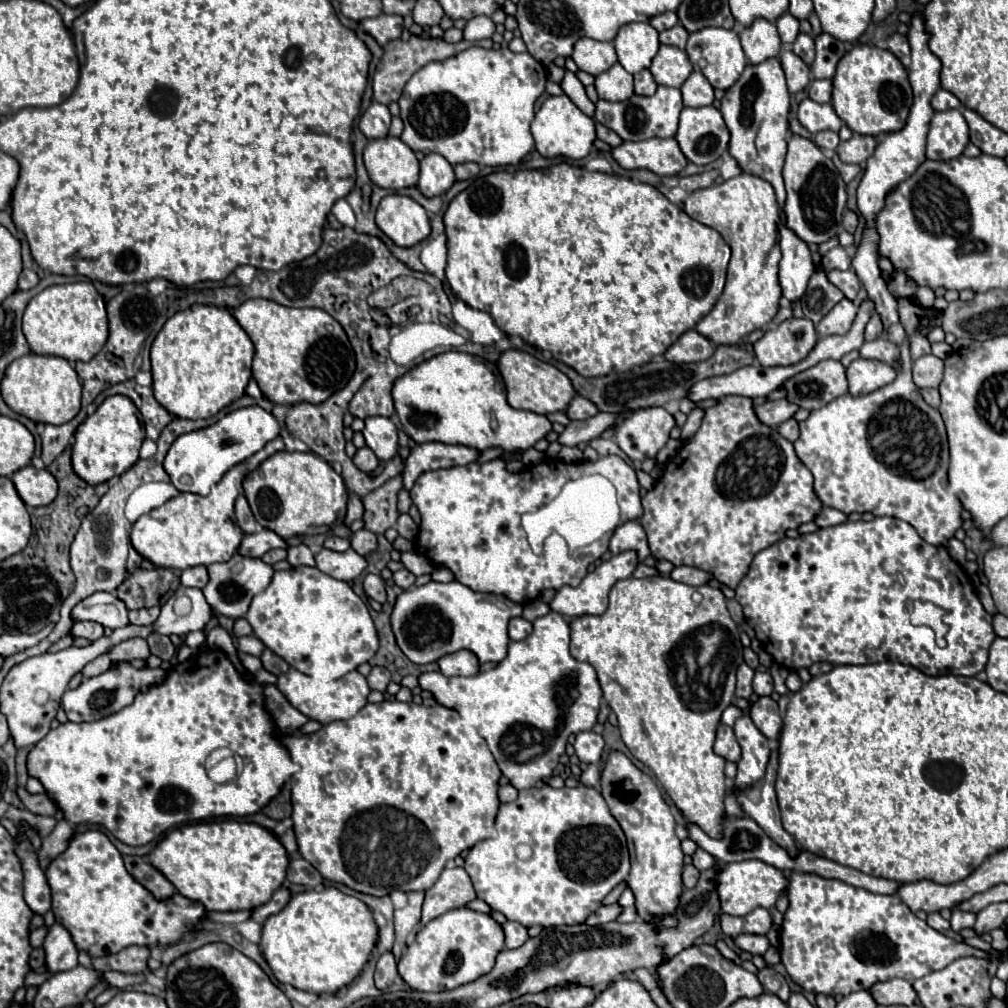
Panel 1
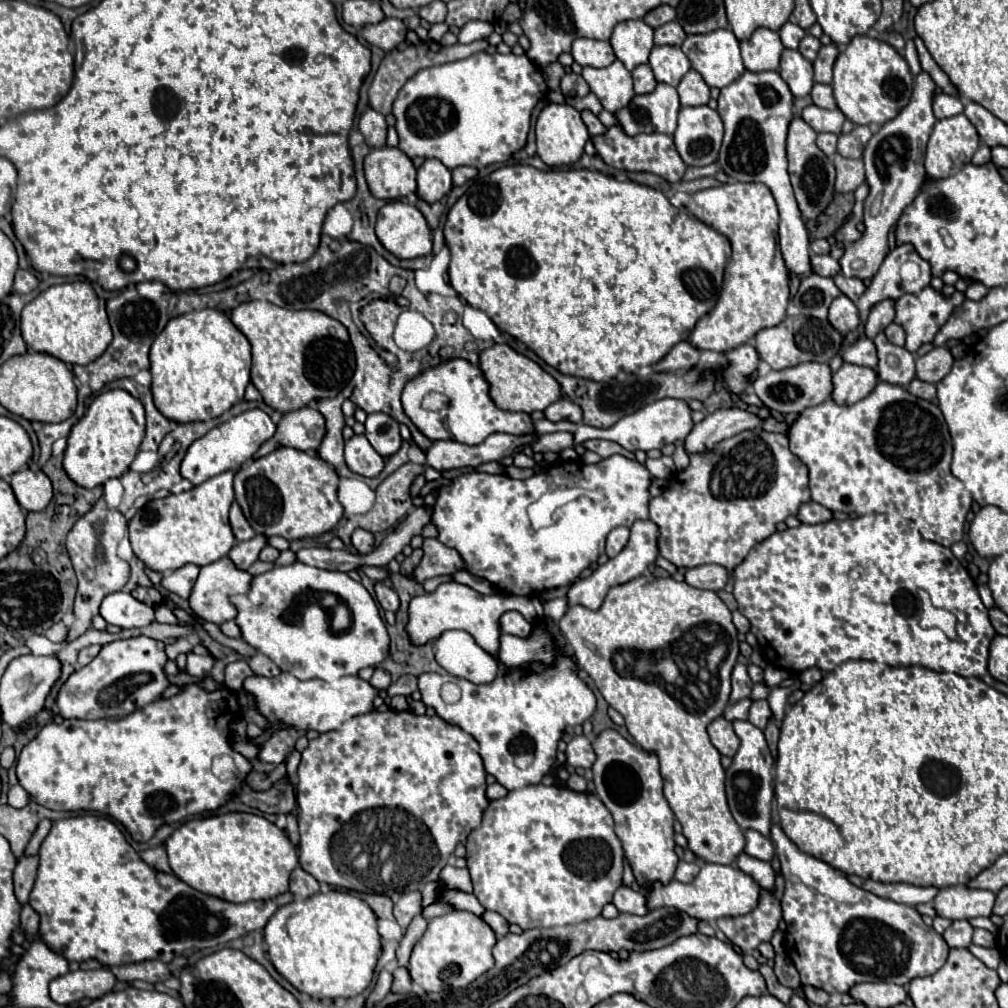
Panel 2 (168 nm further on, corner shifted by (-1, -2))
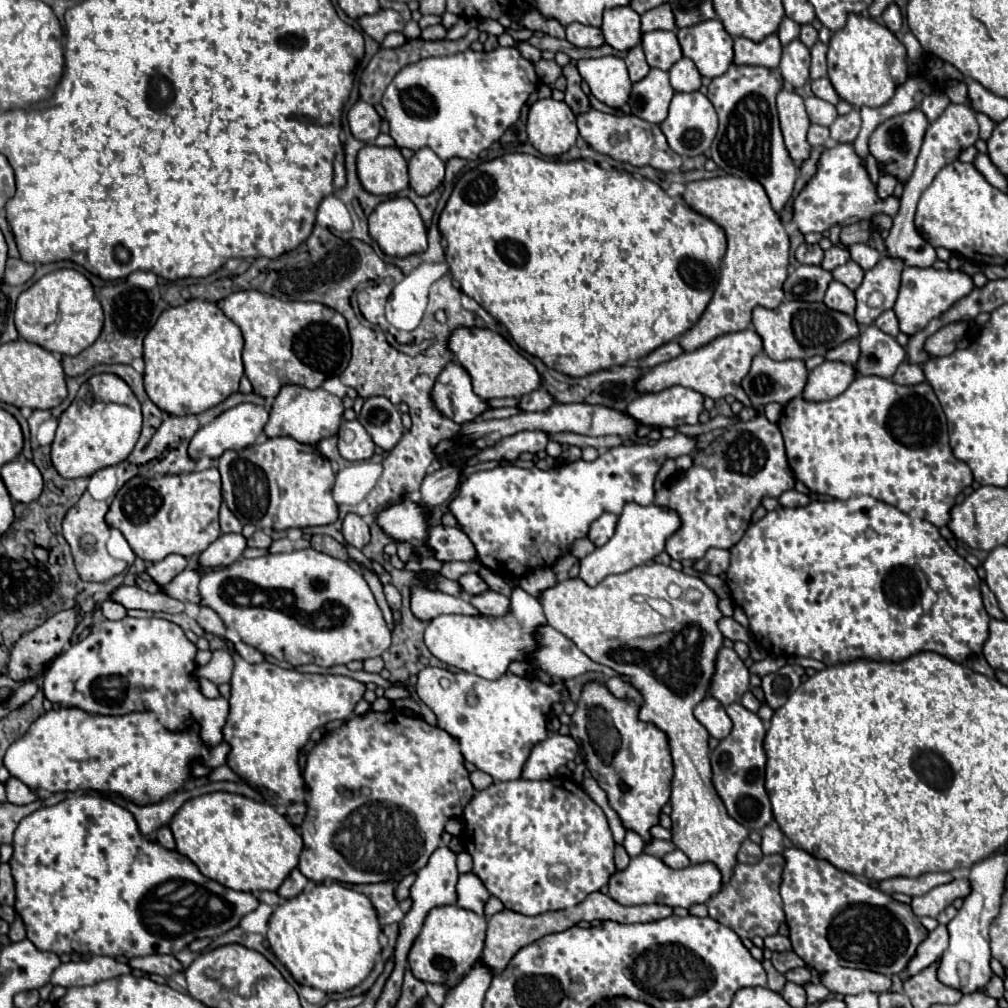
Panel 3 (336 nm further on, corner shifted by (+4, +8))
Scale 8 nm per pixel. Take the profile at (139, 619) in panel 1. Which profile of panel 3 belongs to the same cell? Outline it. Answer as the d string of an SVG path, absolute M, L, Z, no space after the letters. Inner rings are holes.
M233 653L235 669L229 681L231 697L229 697L229 715L227 725L223 727L223 741L229 743L231 751L227 755L227 765L237 773L251 789L255 789L267 803L271 805L291 805L305 801L307 797L307 783L303 781L301 767L299 767L299 753L309 741L313 729L333 721L333 719L347 719L353 715L355 705L361 701L365 693L365 685L341 677L341 675L309 675L299 673L293 669L283 669L269 661L259 665L251 665Z

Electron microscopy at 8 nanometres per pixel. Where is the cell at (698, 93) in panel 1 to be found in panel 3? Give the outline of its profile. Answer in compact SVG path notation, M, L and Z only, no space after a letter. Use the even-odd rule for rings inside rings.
M687 57L679 59L669 69L669 77L671 77L673 89L679 93L691 93L691 91L697 91L701 87L701 75L699 75L695 63Z

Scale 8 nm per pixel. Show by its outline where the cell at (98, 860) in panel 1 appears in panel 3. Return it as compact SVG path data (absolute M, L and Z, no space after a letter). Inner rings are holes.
M73 793L57 805L39 807L17 825L11 845L13 855L9 865L15 881L13 907L25 925L27 939L39 951L51 951L55 955L75 951L109 955L59 965L51 975L51 983L61 987L95 985L101 979L127 975L131 973L131 967L113 957L131 959L151 953L177 953L195 939L217 937L237 927L237 923L259 905L253 893L227 889L225 885L203 877L189 857L145 839L135 817L127 809L99 795Z

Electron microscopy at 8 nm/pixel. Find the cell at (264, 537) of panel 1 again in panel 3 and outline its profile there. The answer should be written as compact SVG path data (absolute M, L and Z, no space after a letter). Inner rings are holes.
M227 533L219 535L201 555L199 555L199 565L201 567L221 567L221 565L231 565L235 563L243 549L247 547L247 539L237 533Z

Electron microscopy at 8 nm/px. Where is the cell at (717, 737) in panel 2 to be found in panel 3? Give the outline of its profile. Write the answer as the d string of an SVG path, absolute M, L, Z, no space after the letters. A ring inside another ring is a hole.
M705 697L697 707L695 707L695 717L697 721L709 731L711 737L715 739L725 739L731 733L731 719L725 713L725 707L715 699L715 697Z

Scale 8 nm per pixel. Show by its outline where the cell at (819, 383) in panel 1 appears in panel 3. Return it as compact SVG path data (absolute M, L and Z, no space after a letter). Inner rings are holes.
M759 353L751 363L751 371L741 381L741 387L747 393L751 405L759 409L773 401L781 405L789 403L791 399L801 395L805 383L807 369L803 361L775 361L765 353Z

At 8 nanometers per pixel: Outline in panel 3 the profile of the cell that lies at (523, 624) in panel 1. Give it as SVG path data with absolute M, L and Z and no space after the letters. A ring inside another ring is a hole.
M487 589L481 595L471 595L469 603L473 607L477 607L479 613L483 613L483 615L501 617L501 615L505 615L509 611L509 597L505 597L505 595L497 593L497 591L491 591L491 589Z

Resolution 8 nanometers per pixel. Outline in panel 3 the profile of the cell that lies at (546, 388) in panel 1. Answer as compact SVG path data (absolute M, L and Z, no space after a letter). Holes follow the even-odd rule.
M459 327L447 339L447 347L455 355L455 361L469 373L473 381L473 391L481 399L491 397L521 397L535 391L541 385L541 377L535 367L517 353L507 339L491 329L479 327Z

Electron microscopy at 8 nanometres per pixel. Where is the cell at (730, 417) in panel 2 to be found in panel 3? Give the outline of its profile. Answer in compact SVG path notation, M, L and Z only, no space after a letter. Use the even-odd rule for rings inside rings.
M677 433L673 439L659 439L655 445L621 445L621 447L607 449L605 453L601 453L601 455L599 455L595 461L591 461L591 463L579 459L579 461L573 461L573 463L567 463L567 465L549 469L549 471L543 471L543 469L537 469L537 467L521 469L521 467L513 467L513 465L495 467L495 469L491 469L491 471L477 471L477 473L469 475L469 477L461 483L459 495L457 495L457 499L451 503L451 513L457 517L461 529L463 529L463 531L469 535L469 539L473 541L473 545L475 545L475 549L477 549L477 557L479 557L479 561L481 561L487 569L495 571L495 573L501 575L501 577L509 577L509 575L513 577L513 575L515 575L515 577L519 579L519 577L523 575L523 571L531 571L531 569L535 569L535 567L551 567L551 565L555 563L555 559L559 559L559 557L565 555L565 553L569 553L571 543L573 543L575 539L579 539L579 537L587 537L589 525L591 525L603 511L611 511L611 513L619 515L621 509L623 509L623 505L625 505L625 503L631 503L631 501L635 501L635 503L639 503L639 505L651 505L653 499L655 499L653 481L655 481L655 477L657 477L657 473L659 473L659 469L661 469L661 463L663 463L665 459L677 459L679 455L689 455L689 453L693 453L693 449L695 449L695 441L693 441L693 439L687 439L687 437L681 435L681 433Z

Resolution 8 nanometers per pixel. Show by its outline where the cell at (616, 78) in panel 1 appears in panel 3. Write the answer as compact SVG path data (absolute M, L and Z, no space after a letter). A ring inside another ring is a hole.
M613 55L597 59L579 59L577 69L583 81L589 85L591 95L601 103L619 109L629 101L631 81L623 59Z

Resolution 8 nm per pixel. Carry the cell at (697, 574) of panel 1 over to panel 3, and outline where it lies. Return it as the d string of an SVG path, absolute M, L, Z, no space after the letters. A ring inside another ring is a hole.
M709 549L703 559L695 563L697 571L705 571L711 575L721 575L729 567L729 551L727 549Z

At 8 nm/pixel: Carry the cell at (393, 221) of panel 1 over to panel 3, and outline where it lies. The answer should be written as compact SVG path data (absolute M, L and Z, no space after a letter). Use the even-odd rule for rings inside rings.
M403 197L387 199L375 207L369 215L369 235L377 241L381 251L389 257L409 257L427 249L427 229L415 205Z

